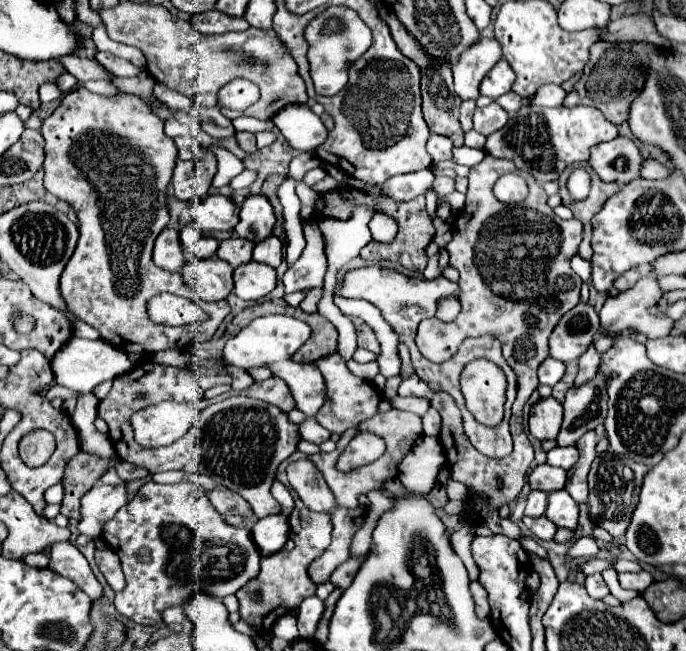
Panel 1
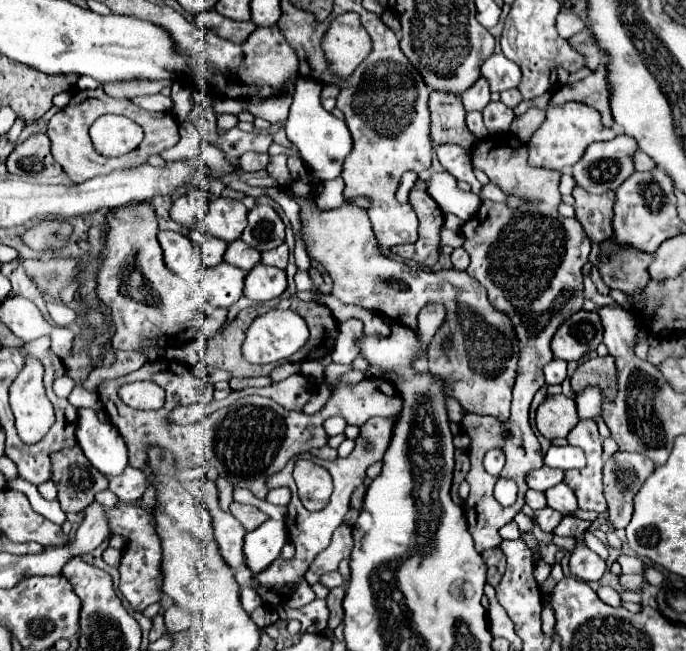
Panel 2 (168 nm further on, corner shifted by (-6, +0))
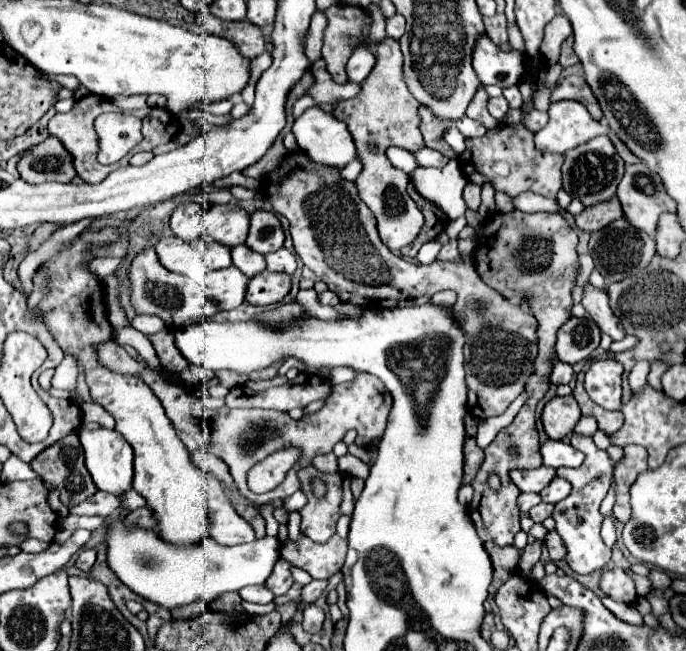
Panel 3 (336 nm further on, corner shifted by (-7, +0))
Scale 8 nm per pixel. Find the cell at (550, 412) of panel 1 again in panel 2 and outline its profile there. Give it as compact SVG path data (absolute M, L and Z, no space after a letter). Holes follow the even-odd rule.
M564 395L546 397L536 411L536 427L546 439L566 437L578 421L574 399Z

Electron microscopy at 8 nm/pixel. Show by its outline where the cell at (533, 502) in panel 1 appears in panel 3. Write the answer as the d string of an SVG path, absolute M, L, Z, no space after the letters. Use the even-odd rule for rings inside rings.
M519 493L519 497L517 497L517 507L521 513L527 513L537 503L541 503L541 497L537 493Z

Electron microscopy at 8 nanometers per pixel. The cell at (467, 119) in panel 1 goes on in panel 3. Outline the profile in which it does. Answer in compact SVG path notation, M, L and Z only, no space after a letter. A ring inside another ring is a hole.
M463 117L457 121L457 129L465 135L465 137L483 137L483 133L487 131L479 121L473 121L469 117Z

